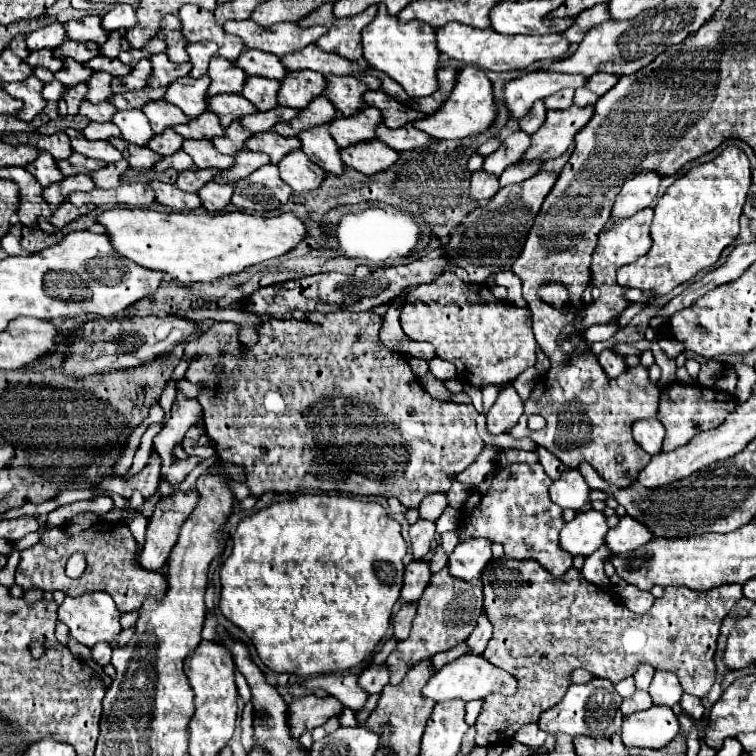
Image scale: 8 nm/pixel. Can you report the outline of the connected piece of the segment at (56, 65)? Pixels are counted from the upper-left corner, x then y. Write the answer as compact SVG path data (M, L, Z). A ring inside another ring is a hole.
M42 49L42 51L30 53L30 55L26 57L26 63L32 65L32 67L46 67L46 69L50 69L52 73L56 73L56 71L62 69L62 59L56 59L50 49Z

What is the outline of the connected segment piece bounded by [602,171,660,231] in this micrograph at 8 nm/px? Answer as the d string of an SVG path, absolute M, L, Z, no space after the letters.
M644 171L644 173L636 175L634 179L626 181L614 201L610 221L602 227L602 231L608 231L616 221L634 215L636 211L652 207L656 193L658 193L658 185L660 185L660 175L656 175L652 171Z

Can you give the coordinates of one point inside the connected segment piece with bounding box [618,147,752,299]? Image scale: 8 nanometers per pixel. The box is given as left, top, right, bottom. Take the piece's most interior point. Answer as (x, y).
(698, 217)

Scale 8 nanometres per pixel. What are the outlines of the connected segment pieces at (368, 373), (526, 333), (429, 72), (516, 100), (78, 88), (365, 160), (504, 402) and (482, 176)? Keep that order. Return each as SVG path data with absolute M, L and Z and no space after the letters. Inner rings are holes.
M334 311L334 313L320 313L320 323L312 323L312 319L306 321L280 321L272 319L264 325L260 325L260 341L254 347L246 347L238 341L238 325L234 323L214 323L208 331L200 333L196 339L186 343L184 357L190 361L190 369L186 373L186 379L190 383L204 383L206 387L200 391L198 401L202 405L202 419L206 425L206 435L212 439L216 455L222 461L230 461L234 465L246 467L246 485L250 487L252 495L260 497L266 491L288 491L298 493L304 489L320 489L320 491L334 491L344 495L382 495L382 497L396 497L406 509L418 509L422 499L430 493L446 493L452 485L452 479L462 473L482 451L484 441L480 439L476 431L476 417L478 411L474 405L458 405L450 401L438 401L432 399L424 387L418 383L416 375L408 369L408 361L404 355L398 355L398 351L390 351L390 347L382 347L380 343L380 327L382 327L382 315L376 315L374 311ZM220 351L226 351L222 355ZM214 365L224 365L224 373L214 373Z
M446 277L446 281L450 283L436 281L408 291L400 313L400 325L412 341L432 343L438 357L454 363L462 379L476 387L514 381L524 369L536 365L536 339L532 335L528 309L514 307L506 301L480 300L490 298L490 287L486 284L474 284L472 295L469 284L456 277Z
M386 7L378 9L374 21L362 31L362 45L364 45L364 59L378 71L392 77L400 83L410 97L426 97L438 89L436 71L440 69L438 57L440 51L436 47L436 31L422 21L400 23L398 17L390 15Z
M532 71L518 79L506 83L506 103L512 111L512 117L524 117L536 99L546 99L564 87L584 87L588 77L584 75L564 75L552 71Z
M80 83L80 85L74 85L66 91L64 99L60 99L58 103L58 113L64 117L64 115L74 115L78 113L78 107L80 103L84 101L86 97L86 83Z
M374 139L370 143L360 143L348 149L342 149L342 161L346 167L352 167L364 175L374 175L390 169L398 161L398 151L386 143Z
M506 385L504 391L500 393L498 401L492 405L492 409L486 415L488 433L490 435L506 433L508 427L514 427L514 423L518 423L522 413L524 413L524 405L522 405L520 397L516 395L512 385Z
M474 171L472 173L472 185L470 185L472 199L488 201L498 193L498 189L500 189L498 175L490 175L486 171Z

